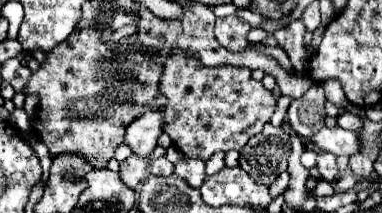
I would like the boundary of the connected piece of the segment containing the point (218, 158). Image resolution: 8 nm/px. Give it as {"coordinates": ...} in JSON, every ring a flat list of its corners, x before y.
{"coordinates":[[217,152,217,154,213,154,207,162,205,162,205,170,207,170,207,174,211,176,211,174,215,174,215,172,219,172,223,166,225,166,225,162,223,162,223,152]]}

